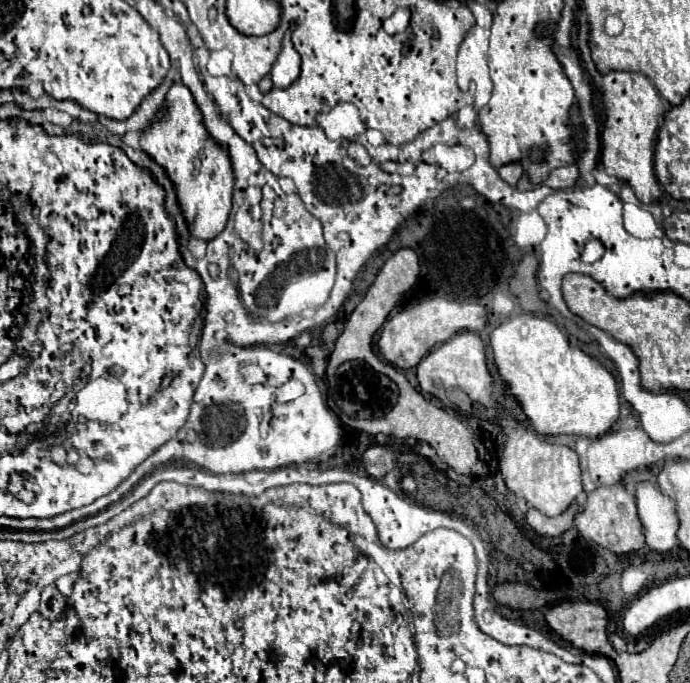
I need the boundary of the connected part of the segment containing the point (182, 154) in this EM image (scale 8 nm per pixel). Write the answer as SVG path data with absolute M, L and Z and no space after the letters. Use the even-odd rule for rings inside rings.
M175 81L165 93L165 113L155 117L151 125L139 133L141 149L151 155L159 165L165 167L171 181L175 183L179 205L189 223L189 231L197 239L213 239L225 229L227 217L231 213L231 195L233 195L233 167L227 147L219 145L205 129L203 115L191 95L191 91ZM197 161L201 163L199 173L193 173Z

